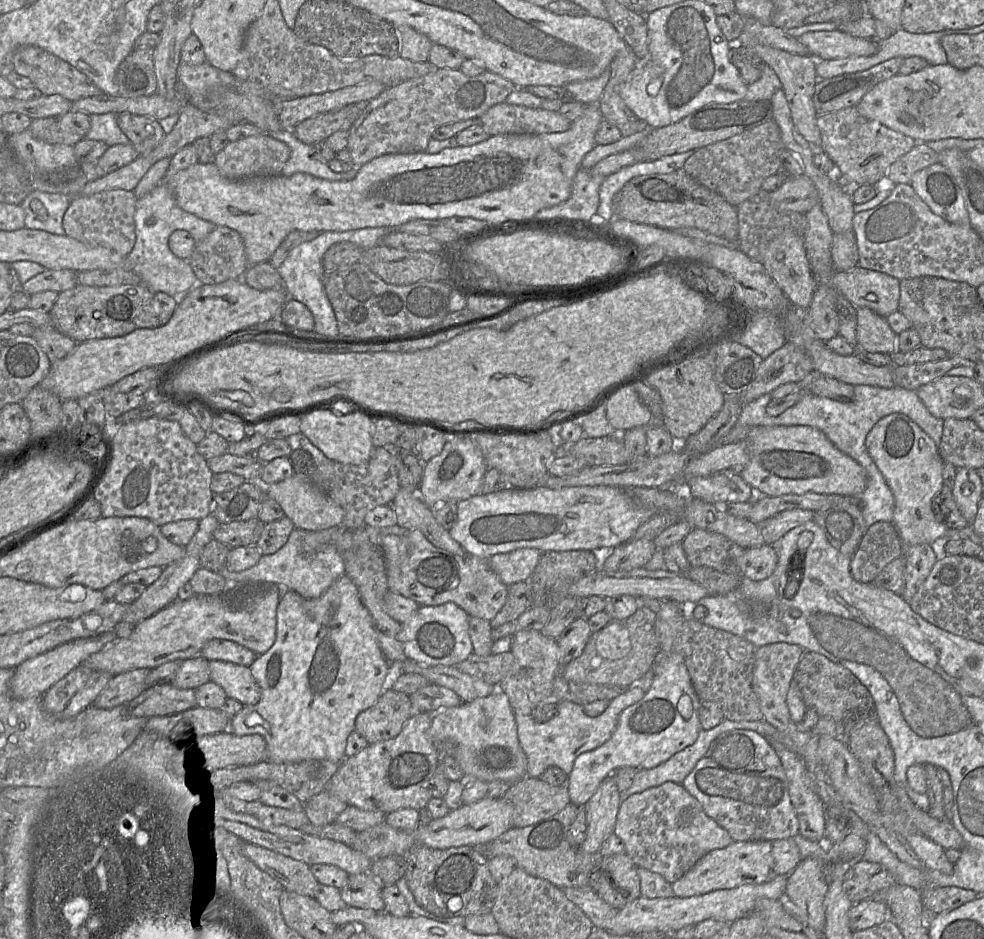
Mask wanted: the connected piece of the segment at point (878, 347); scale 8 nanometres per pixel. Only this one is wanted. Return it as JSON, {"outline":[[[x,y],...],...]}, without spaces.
{"outline":[[[860,307],[857,315],[857,344],[870,353],[892,354],[897,350],[897,335],[885,317],[869,308]]]}

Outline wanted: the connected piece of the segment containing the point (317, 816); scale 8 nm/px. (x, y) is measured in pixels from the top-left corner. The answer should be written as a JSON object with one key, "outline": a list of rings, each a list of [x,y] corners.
{"outline":[[[327,791],[313,796],[303,804],[309,823],[315,826],[332,824],[347,804]]]}

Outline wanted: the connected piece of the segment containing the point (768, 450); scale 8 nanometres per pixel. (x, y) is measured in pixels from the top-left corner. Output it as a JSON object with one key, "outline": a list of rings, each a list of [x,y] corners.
{"outline":[[[756,426],[744,441],[747,444],[749,463],[740,473],[740,477],[760,496],[782,496],[807,493],[860,496],[868,482],[866,470],[854,459],[837,449],[826,435],[810,426]]]}

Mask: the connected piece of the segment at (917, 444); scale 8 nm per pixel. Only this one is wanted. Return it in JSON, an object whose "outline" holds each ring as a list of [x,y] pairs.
{"outline":[[[892,413],[881,418],[869,431],[865,439],[865,447],[894,496],[893,524],[903,544],[910,546],[933,544],[949,529],[935,519],[932,510],[932,501],[944,486],[942,469],[945,464],[934,440],[905,414]]]}

